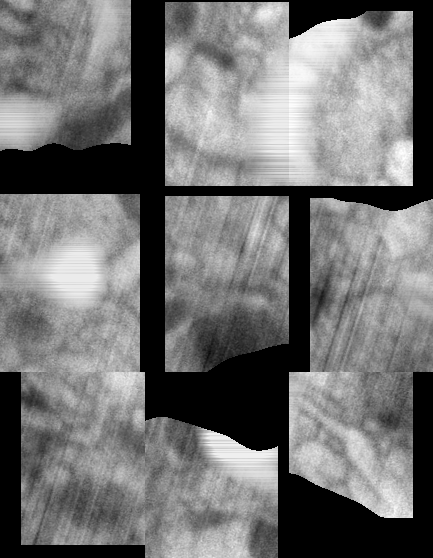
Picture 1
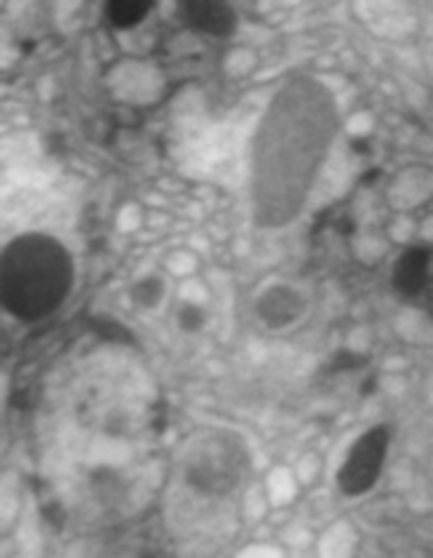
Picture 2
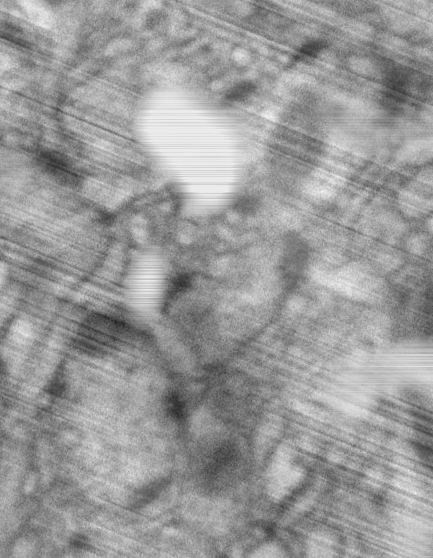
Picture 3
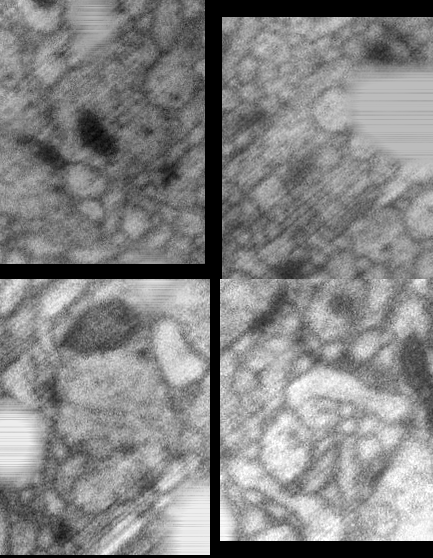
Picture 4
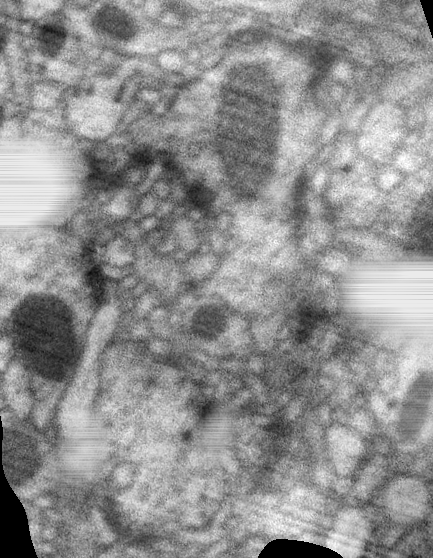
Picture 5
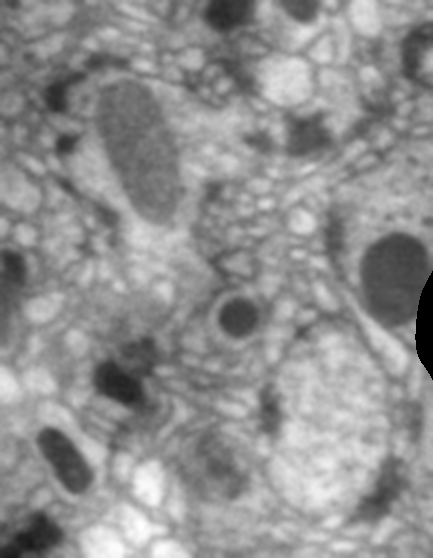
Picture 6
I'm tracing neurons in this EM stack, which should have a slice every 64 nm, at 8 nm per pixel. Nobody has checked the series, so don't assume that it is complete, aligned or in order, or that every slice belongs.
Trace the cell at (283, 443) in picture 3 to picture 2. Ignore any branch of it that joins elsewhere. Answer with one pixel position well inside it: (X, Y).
(281, 489)

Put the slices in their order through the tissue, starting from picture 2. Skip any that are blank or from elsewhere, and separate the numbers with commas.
2, 6, 5, 3, 1, 4

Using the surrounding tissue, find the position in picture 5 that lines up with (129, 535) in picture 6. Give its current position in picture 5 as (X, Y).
(379, 495)

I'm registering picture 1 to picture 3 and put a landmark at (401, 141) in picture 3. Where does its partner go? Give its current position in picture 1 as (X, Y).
(367, 432)

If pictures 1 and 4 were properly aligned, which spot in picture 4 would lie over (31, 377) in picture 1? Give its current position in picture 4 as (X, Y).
(147, 169)

